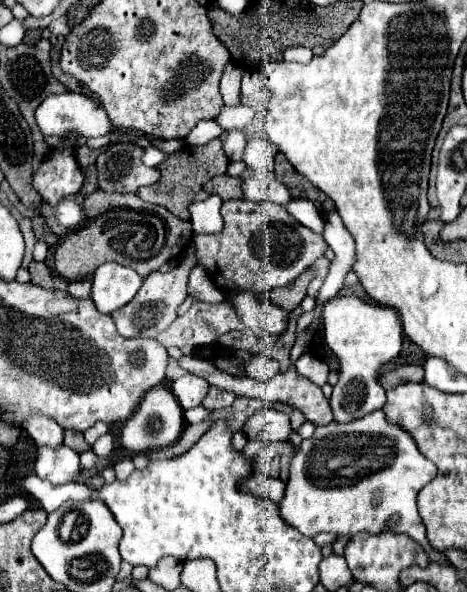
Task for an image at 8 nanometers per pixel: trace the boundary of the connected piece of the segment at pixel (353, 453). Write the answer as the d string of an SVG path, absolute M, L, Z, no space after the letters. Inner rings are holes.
M377 410L347 424L317 426L313 436L303 440L291 456L289 480L277 506L285 524L297 528L303 536L319 532L355 536L359 532L381 534L391 530L411 536L431 556L437 550L425 538L425 524L417 512L417 494L435 474L435 464L419 452L413 438L403 428L389 424L383 410ZM389 520L395 520L397 526L385 526Z

